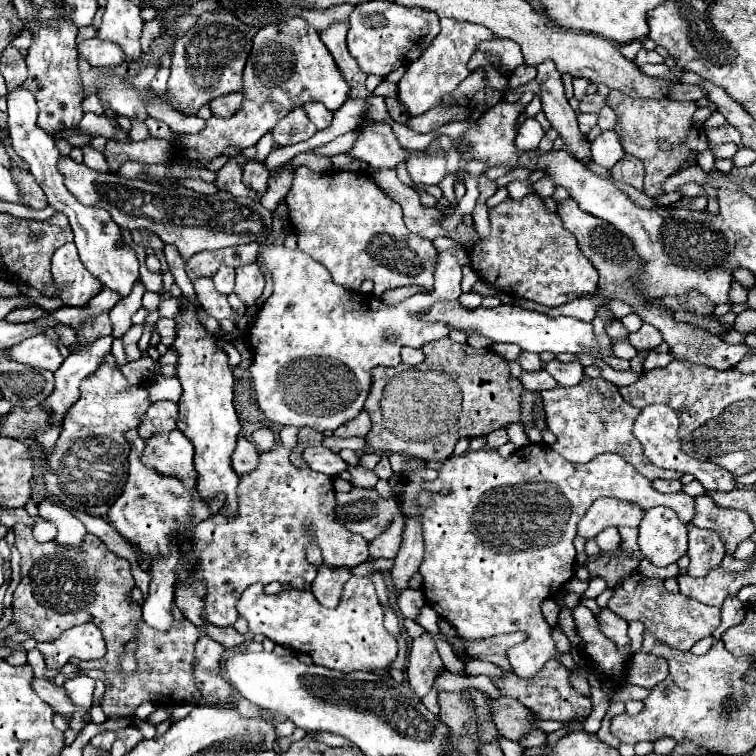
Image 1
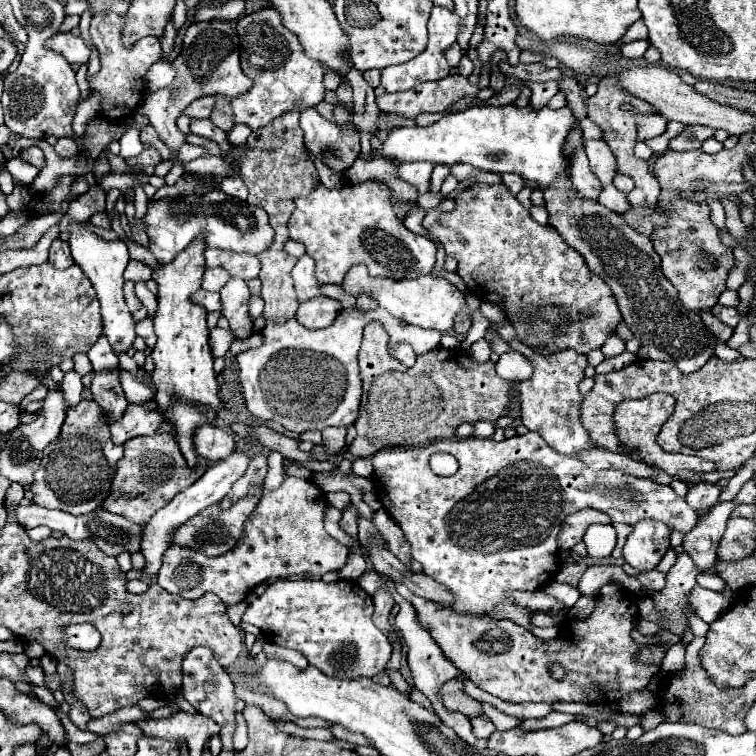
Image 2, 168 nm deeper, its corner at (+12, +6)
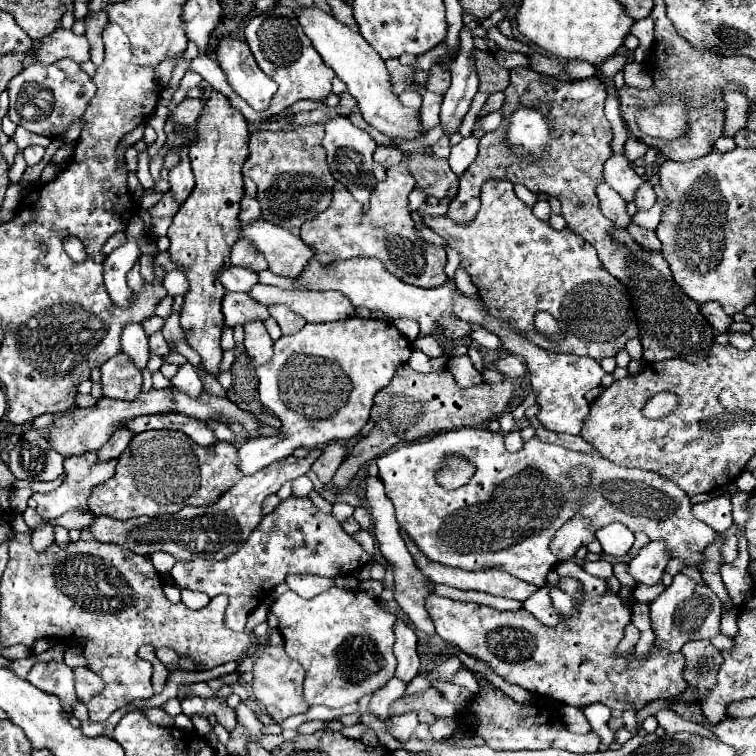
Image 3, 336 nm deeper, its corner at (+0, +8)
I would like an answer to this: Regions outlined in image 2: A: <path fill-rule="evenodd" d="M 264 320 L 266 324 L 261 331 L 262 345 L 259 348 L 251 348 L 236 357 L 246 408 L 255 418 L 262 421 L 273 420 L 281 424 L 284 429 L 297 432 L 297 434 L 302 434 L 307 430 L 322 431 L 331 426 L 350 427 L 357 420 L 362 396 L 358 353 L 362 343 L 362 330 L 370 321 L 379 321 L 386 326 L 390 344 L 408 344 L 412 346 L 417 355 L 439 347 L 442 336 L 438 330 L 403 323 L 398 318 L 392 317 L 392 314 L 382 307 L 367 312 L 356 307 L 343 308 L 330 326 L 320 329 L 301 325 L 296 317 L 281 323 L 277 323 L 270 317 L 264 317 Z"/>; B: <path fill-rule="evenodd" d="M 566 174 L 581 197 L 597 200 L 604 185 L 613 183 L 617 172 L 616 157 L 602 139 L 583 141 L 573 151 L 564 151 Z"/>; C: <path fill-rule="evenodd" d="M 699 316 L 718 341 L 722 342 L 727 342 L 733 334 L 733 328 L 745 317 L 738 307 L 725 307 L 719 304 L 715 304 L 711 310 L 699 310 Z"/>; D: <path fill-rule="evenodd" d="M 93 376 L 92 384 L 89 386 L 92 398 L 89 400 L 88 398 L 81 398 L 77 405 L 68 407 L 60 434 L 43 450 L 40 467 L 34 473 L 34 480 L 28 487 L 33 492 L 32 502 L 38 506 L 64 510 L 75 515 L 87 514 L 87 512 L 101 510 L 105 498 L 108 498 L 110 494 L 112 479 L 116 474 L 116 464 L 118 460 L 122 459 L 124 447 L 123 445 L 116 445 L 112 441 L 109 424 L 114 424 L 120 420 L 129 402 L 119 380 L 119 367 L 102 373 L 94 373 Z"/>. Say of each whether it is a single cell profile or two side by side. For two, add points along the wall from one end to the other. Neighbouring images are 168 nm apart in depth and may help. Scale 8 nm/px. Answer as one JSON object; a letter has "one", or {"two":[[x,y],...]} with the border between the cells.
{"A":"one","B":{"two":[[583,145],[582,147],[591,171],[603,185]]},"C":{"two":[[711,310],[724,324],[729,325],[732,329]]},"D":{"two":[[92,398],[104,412],[109,423]]}}

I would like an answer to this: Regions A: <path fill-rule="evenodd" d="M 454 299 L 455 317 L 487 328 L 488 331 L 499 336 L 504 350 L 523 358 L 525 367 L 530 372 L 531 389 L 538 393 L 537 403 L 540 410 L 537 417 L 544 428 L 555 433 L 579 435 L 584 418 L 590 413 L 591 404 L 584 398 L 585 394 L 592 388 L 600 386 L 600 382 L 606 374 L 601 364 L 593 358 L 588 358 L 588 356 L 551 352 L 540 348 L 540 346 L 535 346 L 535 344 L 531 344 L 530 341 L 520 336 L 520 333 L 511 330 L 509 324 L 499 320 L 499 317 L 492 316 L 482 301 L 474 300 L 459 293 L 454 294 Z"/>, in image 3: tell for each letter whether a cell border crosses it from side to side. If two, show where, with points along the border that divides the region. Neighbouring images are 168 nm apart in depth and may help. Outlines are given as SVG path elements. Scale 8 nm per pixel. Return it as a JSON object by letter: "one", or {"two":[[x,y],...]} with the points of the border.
{"A":"one"}

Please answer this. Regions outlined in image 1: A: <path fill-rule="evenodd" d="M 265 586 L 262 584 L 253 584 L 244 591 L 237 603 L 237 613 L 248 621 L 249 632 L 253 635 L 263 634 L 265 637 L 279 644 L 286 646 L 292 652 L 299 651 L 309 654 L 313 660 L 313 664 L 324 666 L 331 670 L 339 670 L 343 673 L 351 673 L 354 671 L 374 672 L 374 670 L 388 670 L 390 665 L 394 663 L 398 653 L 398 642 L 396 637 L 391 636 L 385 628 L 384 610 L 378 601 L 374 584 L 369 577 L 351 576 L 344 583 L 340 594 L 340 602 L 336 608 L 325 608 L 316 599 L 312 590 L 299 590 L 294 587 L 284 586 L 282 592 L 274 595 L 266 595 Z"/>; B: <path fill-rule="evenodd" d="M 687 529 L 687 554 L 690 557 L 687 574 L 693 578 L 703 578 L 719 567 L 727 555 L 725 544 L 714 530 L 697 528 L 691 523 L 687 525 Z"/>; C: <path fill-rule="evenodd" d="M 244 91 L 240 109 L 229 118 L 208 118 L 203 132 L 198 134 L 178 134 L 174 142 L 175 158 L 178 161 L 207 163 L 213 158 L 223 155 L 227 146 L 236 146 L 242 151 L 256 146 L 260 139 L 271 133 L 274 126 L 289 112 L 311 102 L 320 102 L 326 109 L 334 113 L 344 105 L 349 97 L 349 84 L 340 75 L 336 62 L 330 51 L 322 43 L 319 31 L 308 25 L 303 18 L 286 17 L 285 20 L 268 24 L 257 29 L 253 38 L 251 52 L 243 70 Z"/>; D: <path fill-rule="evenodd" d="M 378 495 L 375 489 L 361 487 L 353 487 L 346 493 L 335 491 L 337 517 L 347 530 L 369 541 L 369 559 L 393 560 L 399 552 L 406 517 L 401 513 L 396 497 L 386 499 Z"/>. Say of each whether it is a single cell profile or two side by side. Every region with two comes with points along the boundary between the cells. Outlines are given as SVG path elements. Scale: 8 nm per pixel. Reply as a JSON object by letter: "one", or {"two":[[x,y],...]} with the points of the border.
{"A":"one","B":"one","C":"one","D":{"two":[[401,513],[396,513],[387,523],[387,526],[369,541]]}}

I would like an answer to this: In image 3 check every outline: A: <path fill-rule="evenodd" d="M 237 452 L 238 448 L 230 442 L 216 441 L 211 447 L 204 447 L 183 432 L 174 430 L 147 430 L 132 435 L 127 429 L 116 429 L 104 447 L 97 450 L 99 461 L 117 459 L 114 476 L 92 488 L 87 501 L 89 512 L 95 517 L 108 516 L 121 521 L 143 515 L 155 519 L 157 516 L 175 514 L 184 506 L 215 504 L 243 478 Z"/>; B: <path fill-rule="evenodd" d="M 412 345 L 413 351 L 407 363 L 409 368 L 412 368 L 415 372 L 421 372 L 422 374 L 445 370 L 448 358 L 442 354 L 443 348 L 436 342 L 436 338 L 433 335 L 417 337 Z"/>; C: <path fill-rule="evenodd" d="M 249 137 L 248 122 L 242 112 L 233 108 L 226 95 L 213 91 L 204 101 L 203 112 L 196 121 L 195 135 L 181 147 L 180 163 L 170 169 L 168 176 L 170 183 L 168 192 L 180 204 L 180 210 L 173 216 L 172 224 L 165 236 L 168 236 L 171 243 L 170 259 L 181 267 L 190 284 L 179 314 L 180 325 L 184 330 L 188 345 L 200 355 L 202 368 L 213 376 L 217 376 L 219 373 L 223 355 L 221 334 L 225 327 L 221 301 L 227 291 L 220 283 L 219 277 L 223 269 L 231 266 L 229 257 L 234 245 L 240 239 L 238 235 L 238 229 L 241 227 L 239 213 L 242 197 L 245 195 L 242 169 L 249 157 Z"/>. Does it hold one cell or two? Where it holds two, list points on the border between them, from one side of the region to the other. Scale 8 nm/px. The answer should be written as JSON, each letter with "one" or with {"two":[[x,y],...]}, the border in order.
{"A":{"two":[[133,435],[123,449],[123,452],[116,458]]},"B":{"two":[[413,349],[419,349],[430,356],[442,355]]},"C":{"two":[[190,140],[187,154],[194,177],[194,185],[181,205]]}}

